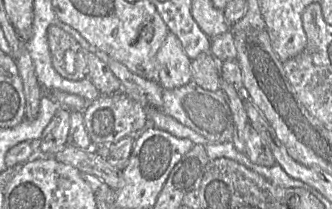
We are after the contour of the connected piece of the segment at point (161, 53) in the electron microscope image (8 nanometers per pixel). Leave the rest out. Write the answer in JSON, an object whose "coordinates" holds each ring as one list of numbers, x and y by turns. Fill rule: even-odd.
{"coordinates":[[173,33,167,34,156,54,156,81,163,89,179,88,192,80,191,59,183,50,181,41]]}

